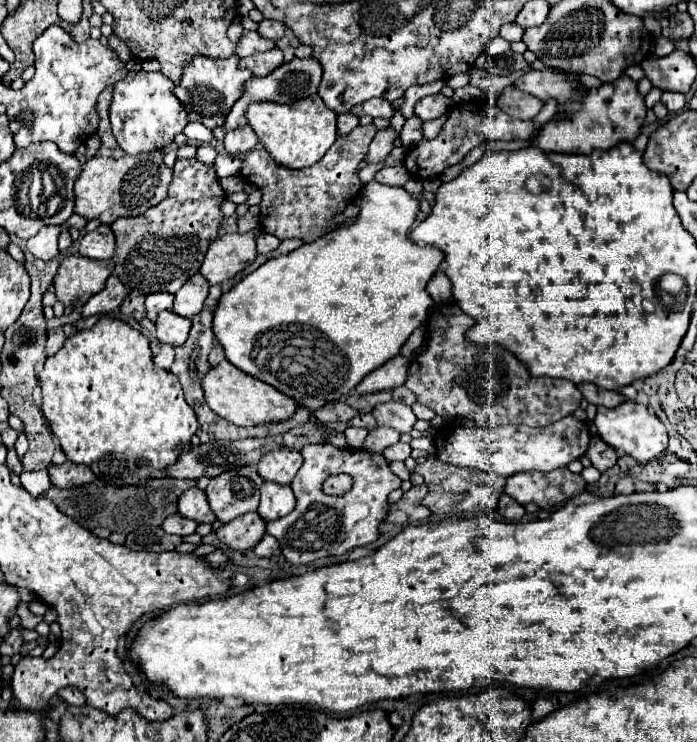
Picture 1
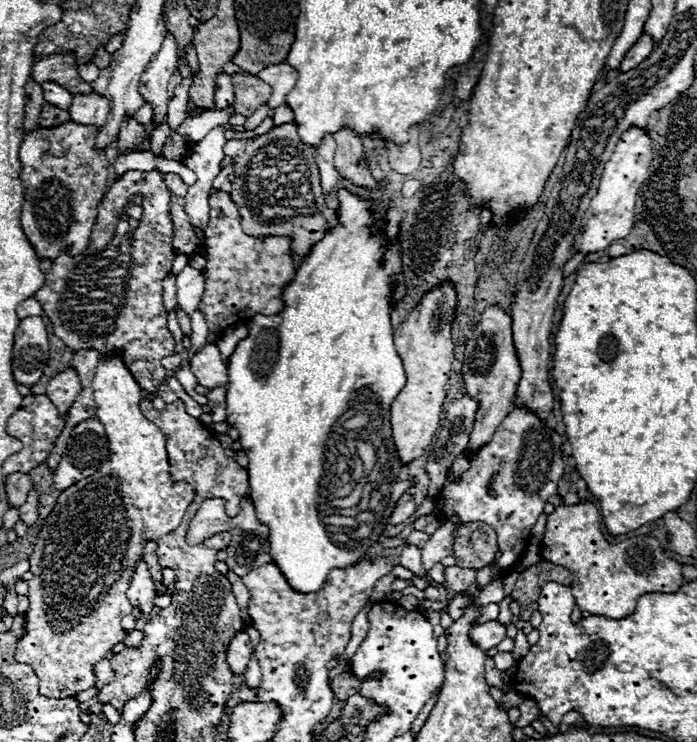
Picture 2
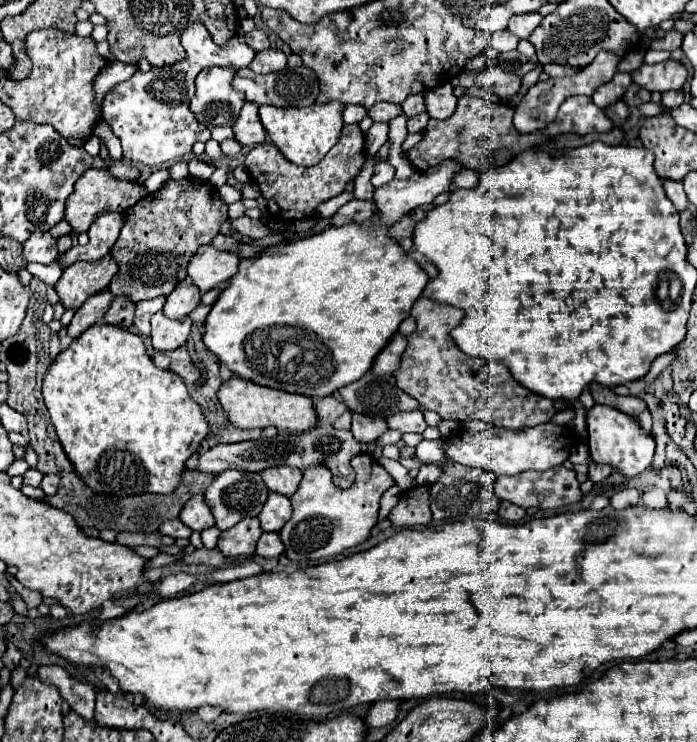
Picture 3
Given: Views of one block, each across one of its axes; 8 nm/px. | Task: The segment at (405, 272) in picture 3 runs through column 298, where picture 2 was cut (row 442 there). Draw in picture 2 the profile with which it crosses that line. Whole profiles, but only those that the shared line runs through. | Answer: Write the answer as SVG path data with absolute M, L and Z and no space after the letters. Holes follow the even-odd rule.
M340 190L338 192L338 202L340 202L340 214L338 214L338 226L330 230L330 234L326 234L326 238L322 238L318 244L312 246L310 254L302 260L300 268L296 270L294 282L284 290L284 310L276 316L254 316L248 320L248 336L244 340L238 342L234 354L228 360L228 396L226 396L226 404L228 404L228 422L238 428L240 432L240 444L244 448L244 452L248 454L248 482L250 482L250 500L254 502L254 510L256 510L256 518L266 524L270 528L270 556L272 562L280 568L280 572L284 574L286 582L290 584L292 590L302 592L302 594L310 594L310 592L318 592L322 588L322 584L326 582L328 574L332 568L346 568L352 566L356 562L360 562L364 556L370 556L370 548L372 544L384 534L386 528L386 520L392 516L394 506L398 502L398 498L408 490L408 488L398 488L400 482L400 474L402 474L402 460L398 456L398 450L392 442L392 428L390 428L390 406L394 402L394 398L400 394L400 390L406 384L406 374L404 374L404 366L402 366L402 358L396 354L394 348L394 330L390 324L390 312L388 312L388 302L390 298L400 300L404 296L404 286L400 284L396 292L392 292L390 284L400 280L400 254L398 254L398 244L394 244L390 250L384 248L384 238L382 236L370 236L370 226L374 222L374 216L370 212L370 204L372 200L358 200L354 194ZM362 446L362 452L360 448ZM364 446L372 446L372 452L368 452ZM368 482L368 512L362 510L360 504L356 504L358 508L358 516L354 520L350 518L340 518L342 510L336 508L332 502L338 498L346 498L354 492L354 488ZM328 518L328 520L326 520ZM334 534L346 534L346 536L334 536Z

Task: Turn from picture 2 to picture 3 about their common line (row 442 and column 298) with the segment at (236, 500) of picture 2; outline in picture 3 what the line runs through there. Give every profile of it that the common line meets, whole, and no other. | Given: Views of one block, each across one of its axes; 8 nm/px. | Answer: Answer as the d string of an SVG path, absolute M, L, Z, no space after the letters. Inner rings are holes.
M358 124L344 126L340 142L316 164L310 168L296 166L288 162L274 144L258 144L250 150L246 156L246 170L250 174L250 180L260 188L262 196L268 200L268 212L270 218L278 218L282 222L290 220L302 220L312 214L316 214L318 204L322 204L328 198L334 198L344 192L348 180L352 180L366 162L366 148L364 148L364 132Z

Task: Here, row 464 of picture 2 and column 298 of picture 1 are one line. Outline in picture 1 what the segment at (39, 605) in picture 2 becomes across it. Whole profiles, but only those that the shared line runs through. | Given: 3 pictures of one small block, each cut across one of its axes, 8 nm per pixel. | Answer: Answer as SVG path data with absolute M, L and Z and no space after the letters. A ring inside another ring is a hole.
M318 94L298 100L296 104L252 102L246 110L246 118L266 152L284 168L296 170L316 164L336 140L336 114L324 106Z

